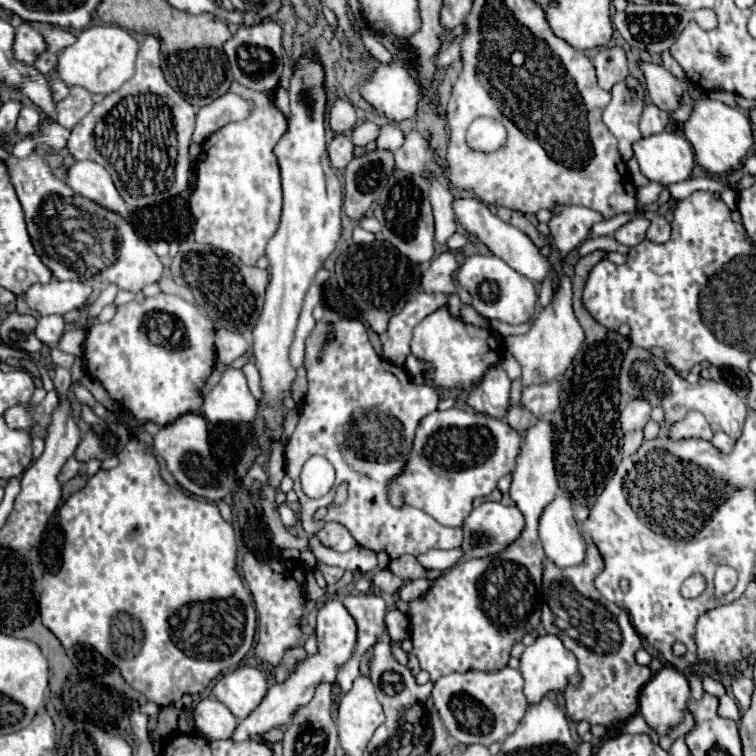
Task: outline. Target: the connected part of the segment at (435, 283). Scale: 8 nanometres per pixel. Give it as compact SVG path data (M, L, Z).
M453 252L439 254L429 268L423 272L421 286L425 292L443 292L443 294L457 294L453 272L459 268L459 262Z

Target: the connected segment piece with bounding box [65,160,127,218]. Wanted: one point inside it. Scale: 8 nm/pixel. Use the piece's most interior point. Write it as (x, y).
(89, 179)

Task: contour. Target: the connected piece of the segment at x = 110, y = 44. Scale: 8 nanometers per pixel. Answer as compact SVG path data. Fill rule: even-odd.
M115 24L89 26L81 30L75 44L59 52L57 74L67 86L83 86L93 94L111 94L121 88L135 74L135 56L139 52L137 40L123 28Z

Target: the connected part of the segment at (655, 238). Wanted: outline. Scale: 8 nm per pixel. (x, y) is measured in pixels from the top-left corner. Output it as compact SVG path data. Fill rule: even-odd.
M649 212L647 218L651 220L651 226L647 228L647 240L651 242L667 242L671 238L671 226L663 216L657 216L655 212Z

